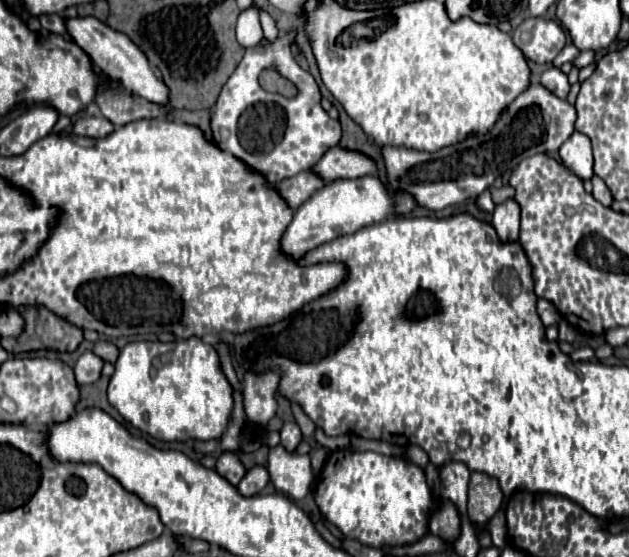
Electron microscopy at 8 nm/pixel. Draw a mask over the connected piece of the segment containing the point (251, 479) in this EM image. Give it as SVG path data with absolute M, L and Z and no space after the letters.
M253 467L245 477L243 481L237 485L237 491L245 497L251 497L251 495L257 495L269 481L269 473L265 467Z

